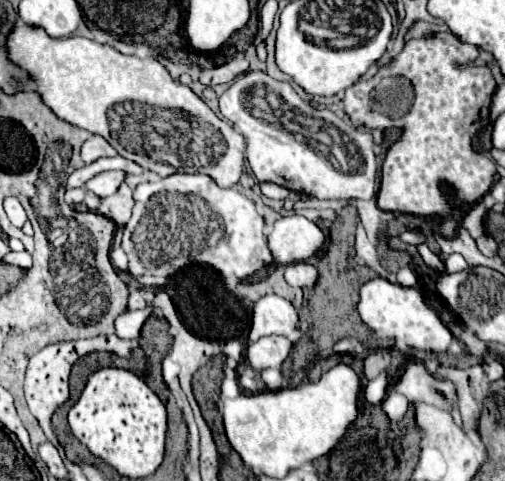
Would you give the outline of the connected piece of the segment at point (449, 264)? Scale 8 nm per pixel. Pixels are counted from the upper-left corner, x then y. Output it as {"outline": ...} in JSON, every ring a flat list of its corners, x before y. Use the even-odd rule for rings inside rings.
{"outline":[[448,254,448,256,444,256,444,264,446,264,446,268,448,268,450,272,458,272,458,270,468,268,466,260,464,260,460,254]]}

